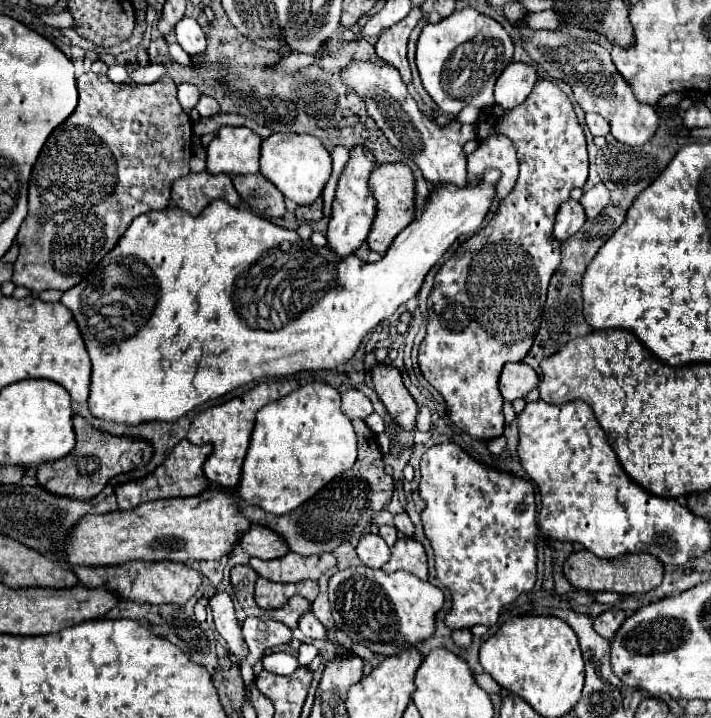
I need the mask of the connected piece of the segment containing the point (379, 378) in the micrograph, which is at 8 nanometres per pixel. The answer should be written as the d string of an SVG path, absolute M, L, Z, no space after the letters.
M378 363L372 369L372 383L392 419L406 431L416 429L418 405L412 399L412 395L406 391L400 371L396 367Z

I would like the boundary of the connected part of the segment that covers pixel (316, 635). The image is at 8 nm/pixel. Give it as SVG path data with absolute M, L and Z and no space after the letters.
M304 613L300 619L298 619L298 629L308 637L308 639L324 639L326 637L326 627L316 619L314 613Z

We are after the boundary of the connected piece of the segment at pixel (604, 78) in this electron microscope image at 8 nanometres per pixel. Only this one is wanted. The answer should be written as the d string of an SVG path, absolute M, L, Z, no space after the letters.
M510 3L510 7L506 7L504 11L506 11L508 21L522 31L524 49L538 63L538 67L542 67L550 77L554 77L554 73L562 73L562 79L570 83L580 107L586 113L602 115L610 123L612 135L620 143L642 145L654 137L658 129L658 121L660 121L656 109L650 105L642 105L634 99L632 89L616 71L608 51L604 51L598 43L592 43L592 41L572 41L566 33L532 31L524 27L522 19L526 15L526 9L520 3Z

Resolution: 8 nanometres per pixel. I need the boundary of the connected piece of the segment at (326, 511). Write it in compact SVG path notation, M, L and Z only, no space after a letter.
M354 419L352 425L358 435L358 459L348 473L330 481L322 491L318 491L312 499L308 499L304 505L294 509L292 513L270 515L270 513L264 513L256 505L242 503L240 505L242 515L246 515L246 519L252 523L272 527L272 531L286 541L288 549L298 555L334 551L344 541L360 537L364 529L370 525L372 517L378 511L386 509L386 505L390 503L394 493L394 479L384 473L384 461L378 449L376 435L366 427L362 419Z

